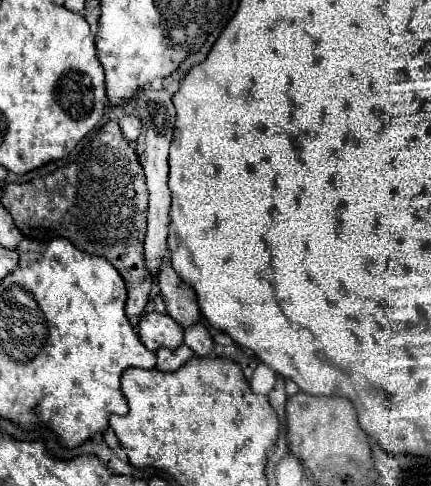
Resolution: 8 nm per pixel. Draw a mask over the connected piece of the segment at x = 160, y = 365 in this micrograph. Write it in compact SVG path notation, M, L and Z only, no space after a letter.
M180 345L176 349L158 349L156 351L156 369L158 371L176 371L178 367L182 367L188 359L192 357L192 349L188 349L186 345Z

